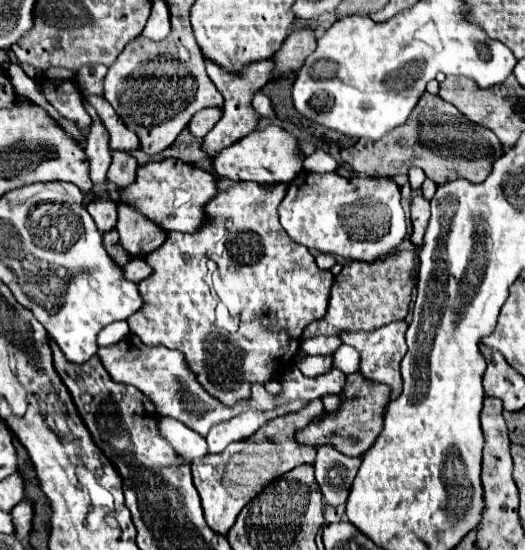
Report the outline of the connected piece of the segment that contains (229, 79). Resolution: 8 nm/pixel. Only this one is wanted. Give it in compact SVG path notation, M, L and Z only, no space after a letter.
M269 59L269 61L259 61L259 63L253 63L251 67L247 67L241 75L229 75L225 71L221 71L217 65L205 61L207 65L207 73L211 77L211 81L215 83L215 87L221 91L221 95L225 97L225 107L223 107L223 117L221 121L203 137L203 143L201 143L201 149L209 155L209 159L213 159L213 155L217 155L217 151L223 151L225 147L231 147L233 143L237 143L239 139L243 139L245 135L249 135L253 129L257 129L259 121L263 119L261 115L257 115L257 111L253 111L253 105L251 105L251 97L257 89L265 87L269 81L277 79L277 73L275 73L275 63Z

